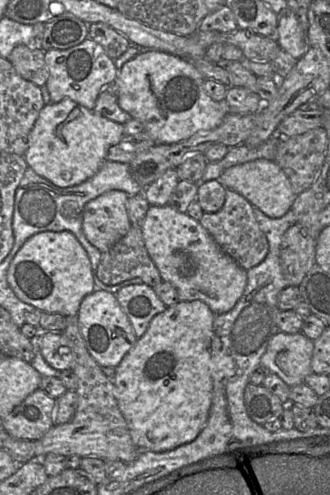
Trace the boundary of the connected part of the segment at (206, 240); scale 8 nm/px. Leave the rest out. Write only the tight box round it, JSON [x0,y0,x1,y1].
[141,205,247,314]

